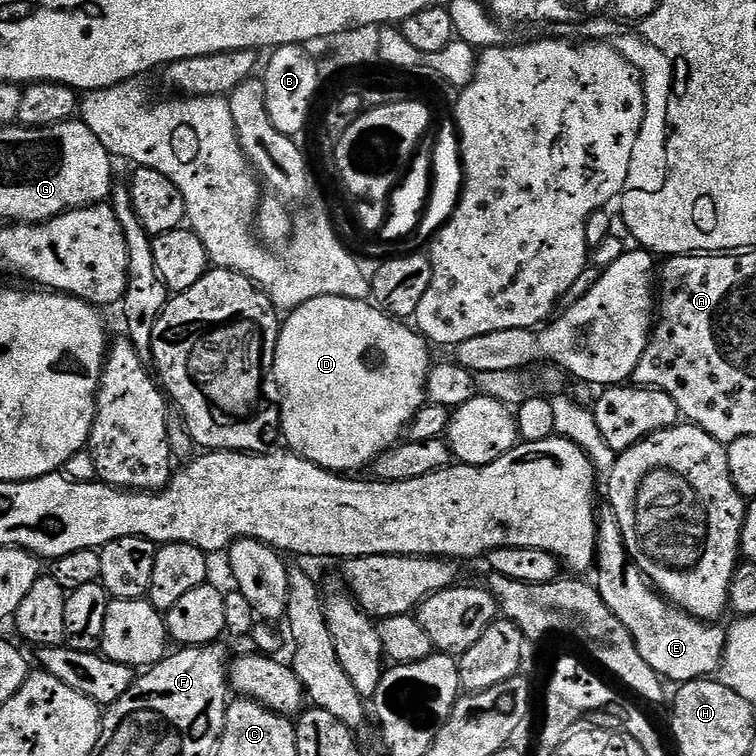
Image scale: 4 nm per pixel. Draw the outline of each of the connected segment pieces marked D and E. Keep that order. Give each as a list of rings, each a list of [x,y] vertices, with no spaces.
[[[327,296],[326,298],[314,298],[302,306],[293,308],[287,313],[286,319],[280,325],[280,337],[276,343],[276,356],[272,360],[271,375],[274,384],[280,387],[280,430],[282,440],[291,451],[298,453],[302,458],[322,466],[328,472],[339,472],[341,474],[356,474],[359,468],[367,469],[376,457],[381,456],[388,449],[396,447],[401,443],[406,429],[412,423],[412,419],[418,414],[418,410],[426,403],[426,389],[428,387],[428,372],[432,369],[434,357],[428,353],[429,341],[420,335],[415,327],[407,328],[403,319],[390,316],[380,311],[375,303],[368,300],[351,300],[341,296]]]
[[[608,506],[601,507],[596,517],[594,568],[595,571],[600,571],[600,577],[595,577],[594,583],[600,592],[602,602],[606,602],[606,606],[610,606],[614,618],[618,618],[618,622],[622,622],[622,626],[626,626],[626,630],[630,630],[630,634],[638,646],[638,654],[642,654],[642,658],[646,658],[646,666],[650,666],[650,670],[657,672],[665,681],[673,680],[673,685],[676,686],[688,684],[692,680],[702,680],[719,673],[720,662],[724,658],[725,629],[723,627],[720,629],[719,623],[699,620],[684,609],[669,604],[648,583],[647,578],[640,573],[639,566],[628,557],[628,551],[622,538],[622,526],[618,526],[618,518]]]

